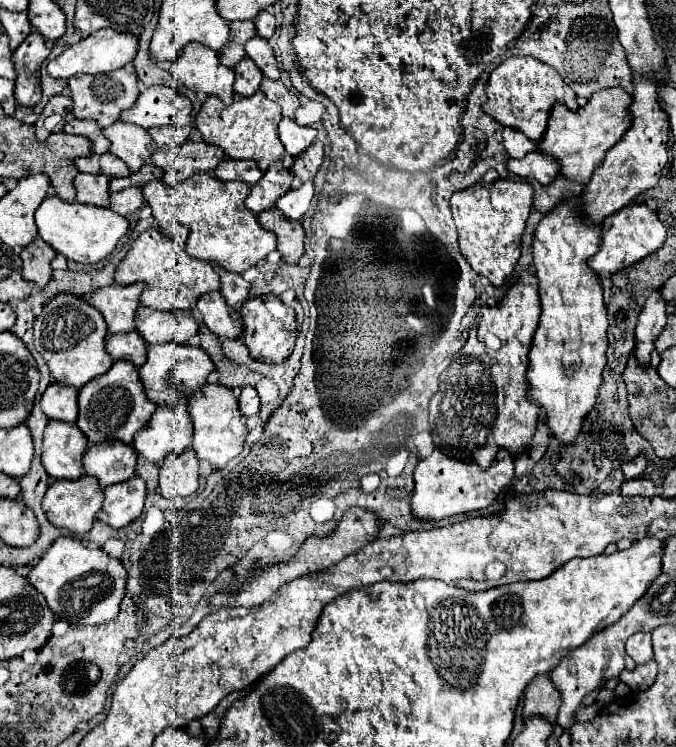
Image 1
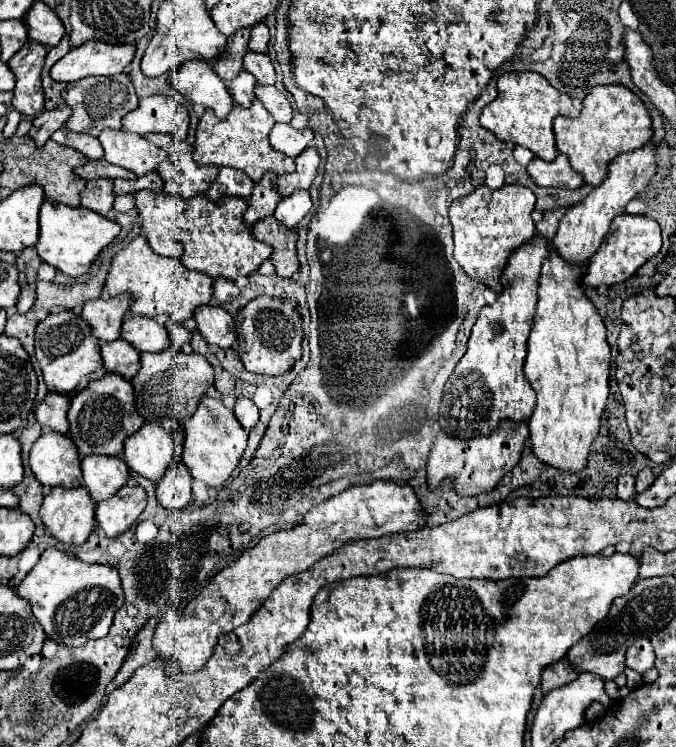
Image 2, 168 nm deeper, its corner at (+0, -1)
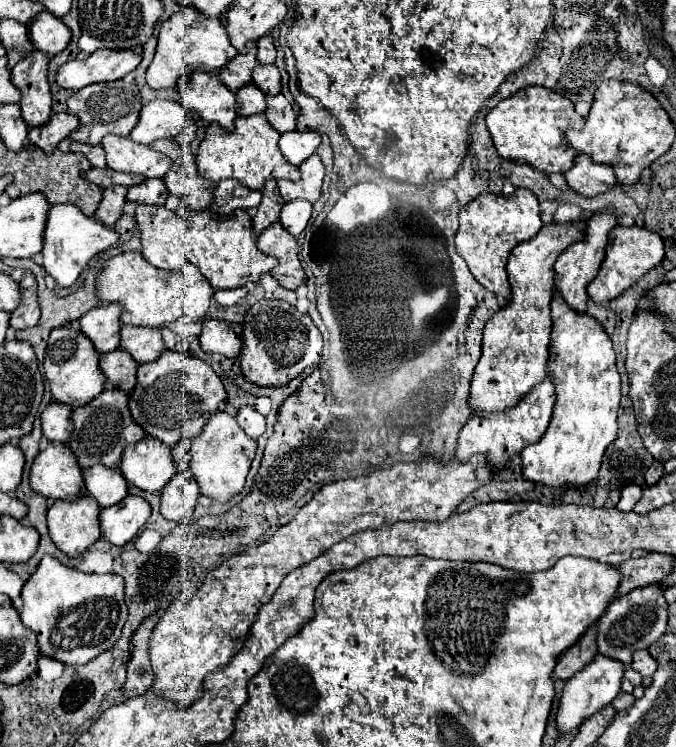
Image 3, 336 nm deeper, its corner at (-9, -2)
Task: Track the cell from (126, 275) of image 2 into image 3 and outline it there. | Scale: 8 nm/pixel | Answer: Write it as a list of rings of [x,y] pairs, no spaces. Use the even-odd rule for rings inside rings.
[[[125,252],[119,256],[113,256],[107,266],[97,274],[95,280],[95,294],[103,304],[117,302],[123,306],[121,314],[121,324],[131,324],[131,326],[151,326],[159,328],[165,326],[173,320],[177,320],[183,312],[183,290],[189,284],[195,284],[203,280],[199,270],[193,264],[187,264],[181,272],[159,272],[147,260],[143,260],[141,254],[135,252]]]

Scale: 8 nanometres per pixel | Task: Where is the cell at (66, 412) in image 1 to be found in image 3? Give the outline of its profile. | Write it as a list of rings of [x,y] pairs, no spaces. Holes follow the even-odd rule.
[[[51,402],[45,412],[41,414],[41,428],[43,428],[43,436],[49,442],[61,442],[67,444],[69,436],[71,436],[71,422],[69,422],[69,414],[71,410],[65,404],[55,404]]]

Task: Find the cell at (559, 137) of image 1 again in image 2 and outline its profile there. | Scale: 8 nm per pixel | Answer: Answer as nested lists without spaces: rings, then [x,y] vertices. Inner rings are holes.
[[[596,85],[584,99],[584,107],[580,111],[580,117],[564,117],[558,115],[554,119],[554,135],[556,135],[556,149],[570,159],[570,167],[584,177],[584,181],[592,187],[600,185],[606,177],[606,167],[608,161],[614,159],[622,151],[632,151],[642,147],[650,137],[652,137],[652,121],[650,115],[644,107],[644,103],[628,89],[622,85]]]

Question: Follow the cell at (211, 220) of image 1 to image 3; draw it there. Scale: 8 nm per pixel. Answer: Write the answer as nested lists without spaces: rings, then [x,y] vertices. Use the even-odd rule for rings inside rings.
[[[139,204],[135,210],[135,222],[141,232],[143,258],[155,268],[167,272],[177,272],[181,270],[185,261],[191,262],[209,280],[209,284],[219,290],[241,288],[249,282],[259,282],[259,278],[277,264],[273,256],[267,256],[257,250],[251,232],[251,218],[245,210],[239,210],[223,220],[213,218],[209,212],[197,214],[195,218],[203,220],[199,224],[199,230],[191,228],[193,232],[190,232],[189,222],[183,220],[173,210]]]

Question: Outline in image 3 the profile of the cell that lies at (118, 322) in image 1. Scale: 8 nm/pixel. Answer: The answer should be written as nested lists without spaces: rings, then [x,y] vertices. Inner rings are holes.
[[[105,304],[89,310],[79,318],[81,332],[93,342],[99,354],[119,348],[119,304]]]

